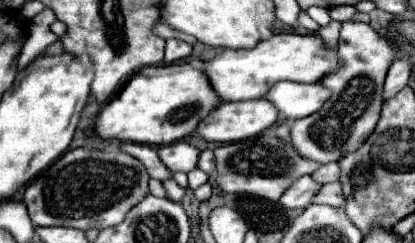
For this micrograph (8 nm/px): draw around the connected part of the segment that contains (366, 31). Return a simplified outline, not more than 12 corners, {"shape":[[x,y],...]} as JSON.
{"shape":[[347,21],[339,69],[313,115],[293,121],[303,157],[331,163],[373,133],[395,47]]}

